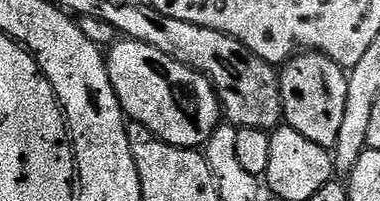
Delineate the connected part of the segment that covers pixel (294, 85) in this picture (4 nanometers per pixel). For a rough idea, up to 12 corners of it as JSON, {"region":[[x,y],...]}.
{"region":[[313,50],[281,65],[285,123],[333,149],[348,101],[342,65]]}

